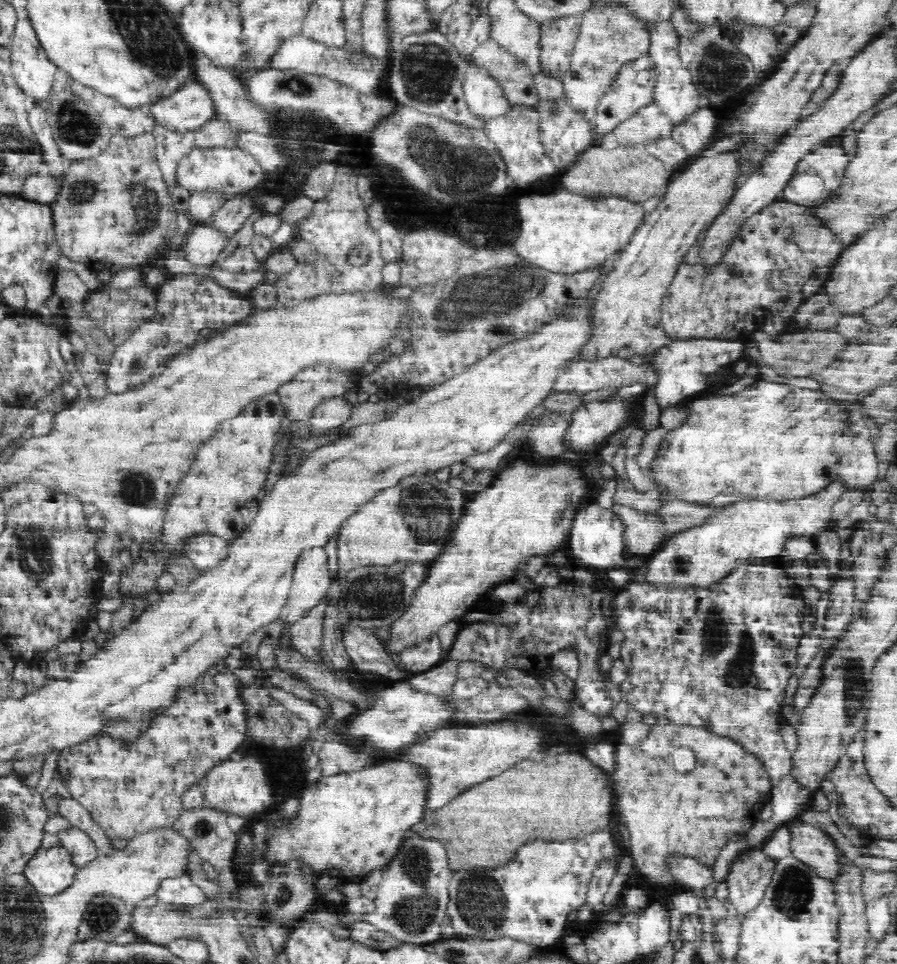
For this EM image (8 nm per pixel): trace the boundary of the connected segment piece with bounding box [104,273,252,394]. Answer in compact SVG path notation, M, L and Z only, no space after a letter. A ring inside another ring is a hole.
M175 275L161 286L157 287L158 316L152 324L142 324L132 333L121 345L118 345L110 363L104 371L104 387L110 394L120 394L129 390L140 388L145 382L148 382L154 375L158 375L167 364L167 360L174 354L182 354L182 350L198 340L198 332L202 328L226 328L234 322L244 320L250 312L252 306L246 298L239 298L236 292L222 288L214 283L212 279L202 275Z

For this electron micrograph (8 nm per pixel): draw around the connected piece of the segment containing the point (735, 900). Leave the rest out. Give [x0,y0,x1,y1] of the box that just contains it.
[726,849,774,914]

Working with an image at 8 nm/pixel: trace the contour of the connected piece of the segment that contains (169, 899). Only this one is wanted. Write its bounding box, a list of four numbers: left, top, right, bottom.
[156,874,207,908]

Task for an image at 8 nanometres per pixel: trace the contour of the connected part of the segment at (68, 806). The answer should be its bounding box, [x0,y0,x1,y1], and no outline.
[56,796,112,854]

